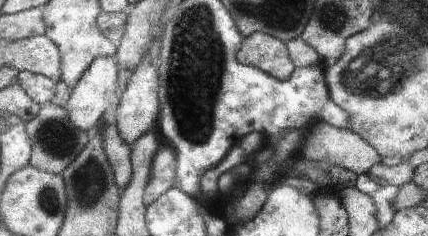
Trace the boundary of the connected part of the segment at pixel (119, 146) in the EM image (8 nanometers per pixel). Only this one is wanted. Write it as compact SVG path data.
M103 122L102 124L105 125L105 151L114 167L116 181L124 192L133 183L135 177L133 147L121 135L118 123Z

